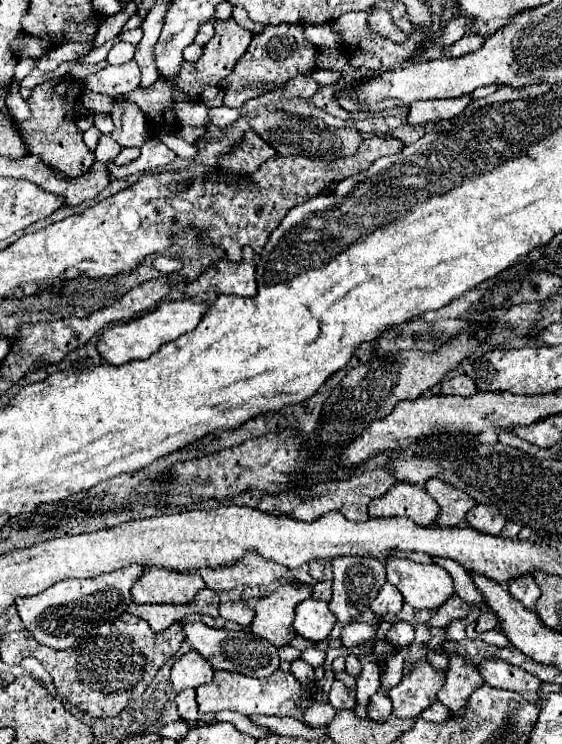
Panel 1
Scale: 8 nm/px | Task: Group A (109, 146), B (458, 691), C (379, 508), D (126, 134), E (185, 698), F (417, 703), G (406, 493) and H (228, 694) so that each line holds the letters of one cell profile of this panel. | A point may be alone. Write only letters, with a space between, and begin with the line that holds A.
A
B
C G
D
E
F
H

